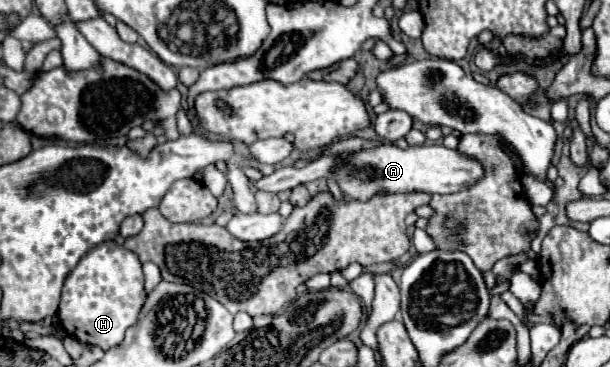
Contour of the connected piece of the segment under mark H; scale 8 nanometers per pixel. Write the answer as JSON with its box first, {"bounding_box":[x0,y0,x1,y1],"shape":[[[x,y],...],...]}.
{"bounding_box":[60,240,146,350],"shape":[[[114,240],[102,242],[94,246],[80,262],[78,266],[66,276],[66,282],[62,286],[62,300],[60,300],[60,326],[80,342],[100,346],[102,350],[108,350],[112,346],[118,346],[124,340],[124,332],[138,320],[138,312],[146,300],[144,290],[144,276],[142,276],[142,264],[138,256],[124,246],[116,244]]]}

